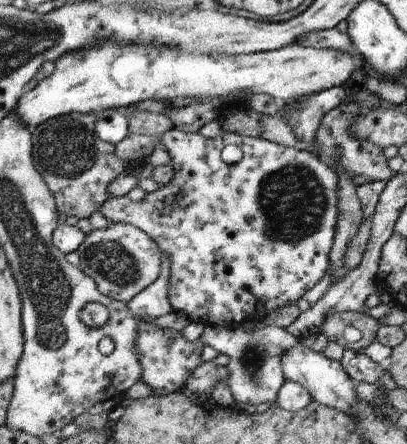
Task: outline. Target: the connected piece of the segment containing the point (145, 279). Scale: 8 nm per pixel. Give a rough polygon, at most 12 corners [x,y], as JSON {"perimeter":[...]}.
{"perimeter":[[133,225],[90,230],[78,267],[126,303],[161,273],[161,251]]}

